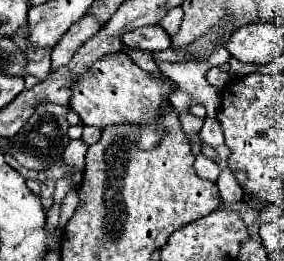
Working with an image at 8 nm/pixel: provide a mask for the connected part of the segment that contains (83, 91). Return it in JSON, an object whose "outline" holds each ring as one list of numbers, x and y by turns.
{"outline":[[112,52,106,54,104,58,100,58,98,62,94,62,88,72,84,72,82,76,78,76,76,80,72,80,72,110,80,116,82,124,86,126,96,126,96,128,104,128,108,124,140,124,142,136,140,136,140,148,148,150,154,148,160,142,160,134,154,128,154,122,160,114,160,108,164,104,164,98,170,96,170,86,164,82,156,82,148,76,148,72,140,70,126,52]]}

